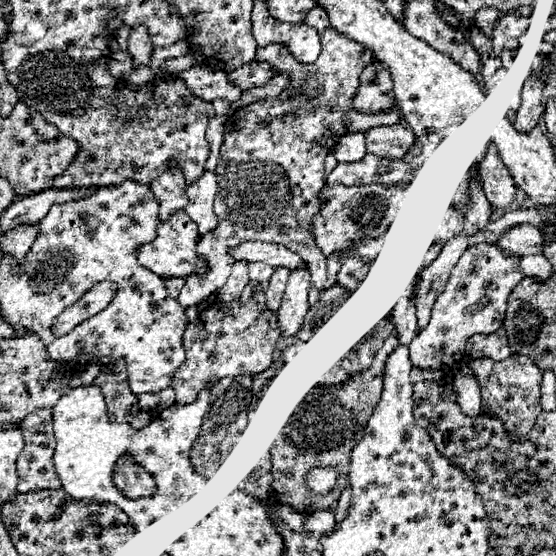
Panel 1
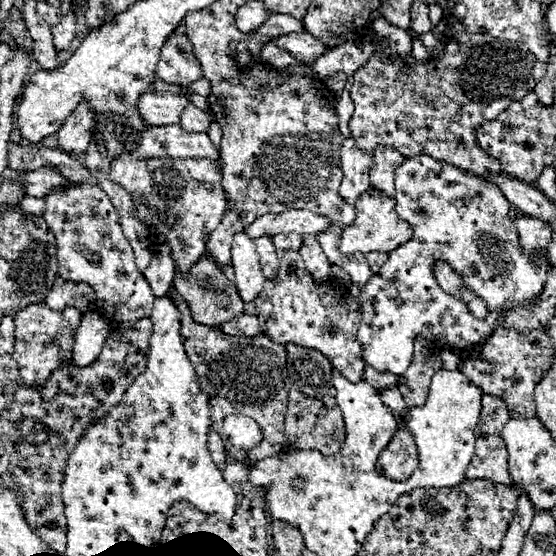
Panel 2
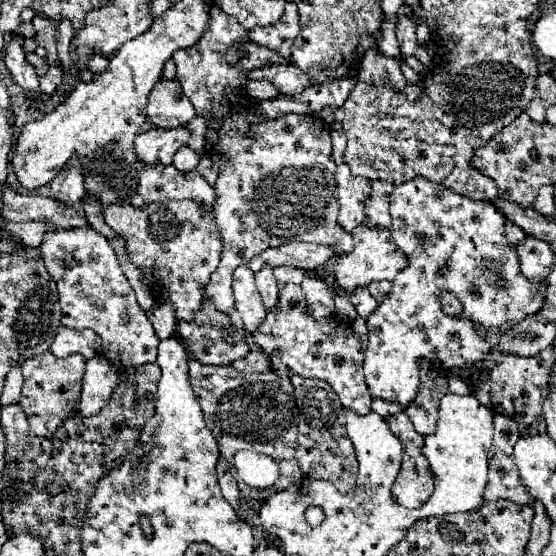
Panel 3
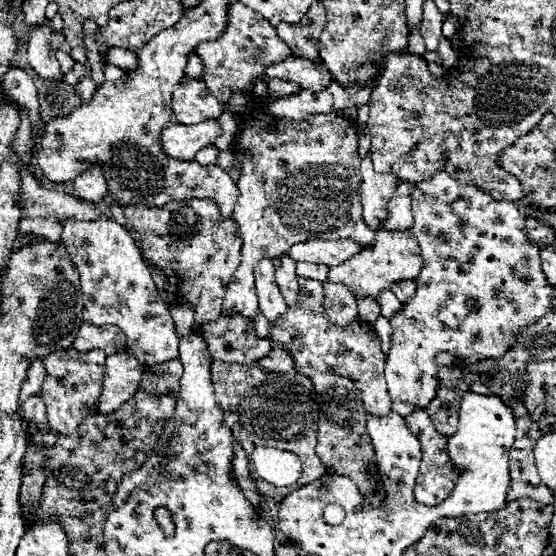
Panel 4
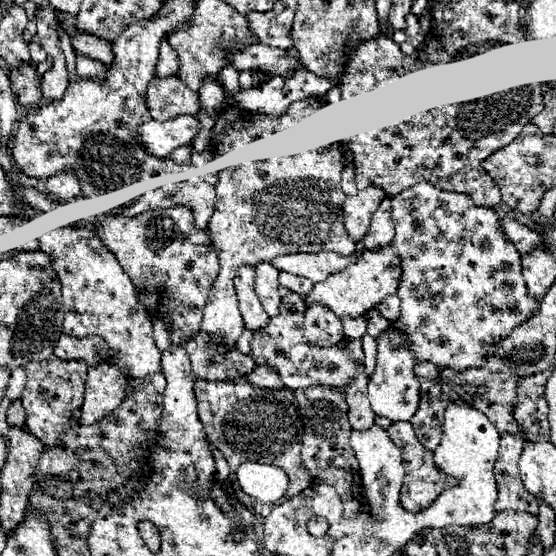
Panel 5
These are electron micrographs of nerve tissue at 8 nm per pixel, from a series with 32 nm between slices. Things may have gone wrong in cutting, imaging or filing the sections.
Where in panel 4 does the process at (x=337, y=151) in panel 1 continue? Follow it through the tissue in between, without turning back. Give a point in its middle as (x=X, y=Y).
(x=208, y=156)

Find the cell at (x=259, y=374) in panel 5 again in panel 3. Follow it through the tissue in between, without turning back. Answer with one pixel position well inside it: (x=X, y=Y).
(x=257, y=363)

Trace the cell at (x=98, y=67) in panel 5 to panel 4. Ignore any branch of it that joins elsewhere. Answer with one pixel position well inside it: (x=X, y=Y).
(x=113, y=75)

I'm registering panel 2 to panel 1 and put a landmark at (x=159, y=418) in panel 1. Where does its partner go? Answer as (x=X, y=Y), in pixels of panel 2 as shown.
(x=377, y=396)

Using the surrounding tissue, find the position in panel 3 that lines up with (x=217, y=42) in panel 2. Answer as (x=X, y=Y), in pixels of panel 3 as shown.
(x=206, y=81)

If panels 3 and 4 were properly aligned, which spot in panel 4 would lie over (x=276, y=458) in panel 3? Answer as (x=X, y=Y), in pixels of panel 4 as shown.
(x=296, y=456)

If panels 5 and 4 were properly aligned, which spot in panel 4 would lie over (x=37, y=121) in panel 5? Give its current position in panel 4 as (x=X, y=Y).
(x=65, y=128)

